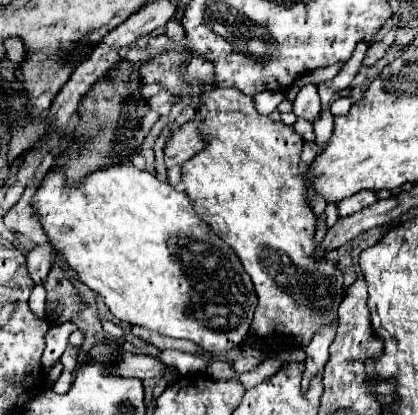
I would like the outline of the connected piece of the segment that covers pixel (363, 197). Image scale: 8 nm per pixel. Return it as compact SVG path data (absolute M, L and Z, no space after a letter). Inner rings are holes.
M362 191L362 193L354 195L354 197L348 197L346 201L338 203L338 217L346 217L346 215L352 215L352 213L358 213L358 211L366 209L368 205L372 205L374 201L378 201L378 197L372 191Z

